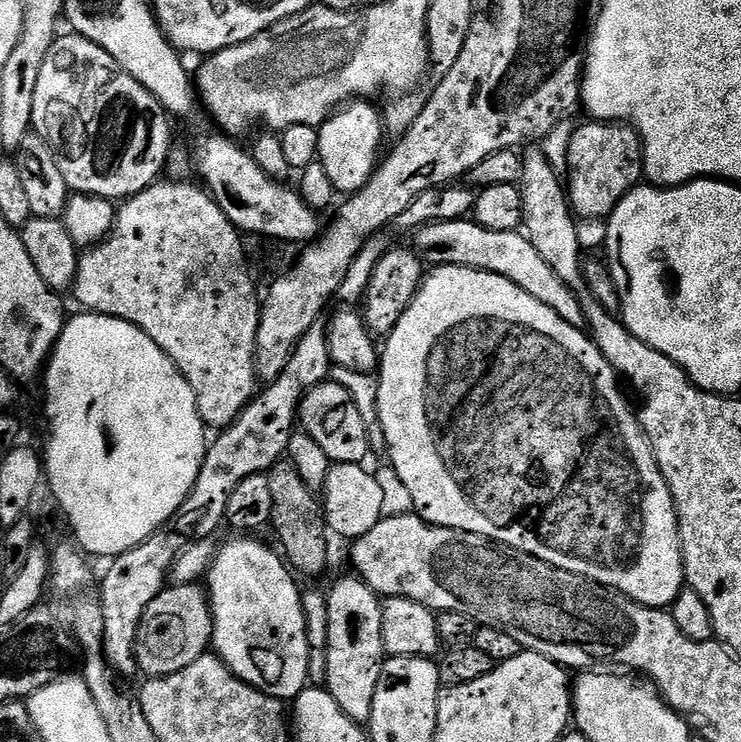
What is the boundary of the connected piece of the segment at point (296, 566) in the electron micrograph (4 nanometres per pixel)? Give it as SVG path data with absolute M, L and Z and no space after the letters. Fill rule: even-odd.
M285 458L279 460L267 473L270 494L274 501L271 531L276 531L275 543L286 557L293 573L304 576L320 576L328 568L328 523L324 521L324 509L317 493L302 482L302 474ZM301 572L301 573L300 573Z

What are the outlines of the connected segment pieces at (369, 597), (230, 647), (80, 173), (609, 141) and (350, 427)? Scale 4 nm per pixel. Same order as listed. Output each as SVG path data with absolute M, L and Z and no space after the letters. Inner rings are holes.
M355 574L342 577L332 589L327 589L326 595L326 687L334 702L342 706L346 718L364 726L370 718L370 710L374 710L374 690L378 690L378 678L386 659L382 642L382 600Z
M236 538L240 540L232 540L229 544L221 543L219 545L215 558L212 559L212 566L208 570L206 577L206 591L212 606L212 642L211 647L214 649L215 655L224 661L230 671L238 677L242 682L246 682L250 686L254 686L258 690L262 690L267 696L273 696L285 702L295 701L298 693L304 691L309 683L308 678L308 639L306 638L306 618L302 610L301 585L296 585L297 577L290 571L289 565L286 563L285 557L281 555L275 547L267 548L264 544L259 544L256 538Z
M75 34L64 35L57 35L42 62L42 71L38 73L38 86L34 86L34 114L32 115L31 131L37 132L48 143L48 149L52 151L58 162L58 170L62 170L62 178L66 178L68 187L72 192L85 192L91 196L105 196L106 199L113 202L120 202L127 197L137 196L139 192L146 190L161 179L160 171L166 168L169 163L168 151L172 148L173 121L161 104L156 101L154 94L150 94L150 90L146 90L146 86L142 86L142 82L138 82L133 76L126 74L126 70L122 70L122 66L118 66L118 62L114 62L114 58L110 58L110 54L106 54L106 50L102 50L102 46Z
M592 120L576 126L570 138L566 191L569 205L577 217L603 220L618 202L641 183L644 176L644 144L640 134L630 124Z
M338 383L317 384L305 392L298 409L298 424L337 464L364 464L367 456L370 456L366 426L362 426L362 414L358 414L354 398L350 398L350 394L346 394L346 390L342 390Z

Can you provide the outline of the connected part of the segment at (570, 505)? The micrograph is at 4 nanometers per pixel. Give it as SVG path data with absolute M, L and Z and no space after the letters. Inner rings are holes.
M442 264L433 267L425 275L423 282L420 284L420 291L410 302L406 314L402 314L402 318L398 318L394 330L389 332L383 341L376 389L378 390L378 418L382 422L382 434L386 434L386 442L388 443L387 459L390 461L393 470L397 472L398 477L401 478L402 486L406 486L406 489L410 490L415 515L421 516L426 523L437 524L440 528L457 528L463 532L473 532L479 536L502 542L511 548L521 548L522 551L529 552L531 556L542 562L550 562L550 566L558 566L562 570L570 570L574 574L585 576L587 580L605 584L607 588L613 588L616 592L621 592L634 602L645 604L651 608L667 609L678 598L678 594L686 584L684 555L680 549L678 518L676 517L676 507L672 501L672 495L668 489L668 483L664 481L664 476L661 474L659 466L656 465L656 455L653 454L651 446L648 445L648 438L640 428L639 419L634 415L633 409L618 383L616 371L596 349L595 344L592 343L592 337L587 331L570 326L562 318L558 318L558 314L554 314L554 310L550 310L550 306L542 306L542 302L538 302L538 298L530 298L530 294L526 294L526 290L514 286L514 282L510 282L504 276L479 272L473 268L459 268L458 266Z

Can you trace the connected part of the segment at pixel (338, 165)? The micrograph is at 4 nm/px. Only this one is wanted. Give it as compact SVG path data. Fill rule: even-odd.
M349 102L319 125L318 163L330 174L337 193L351 194L366 186L378 167L380 143L386 140L386 133L381 113L372 104L375 103Z

